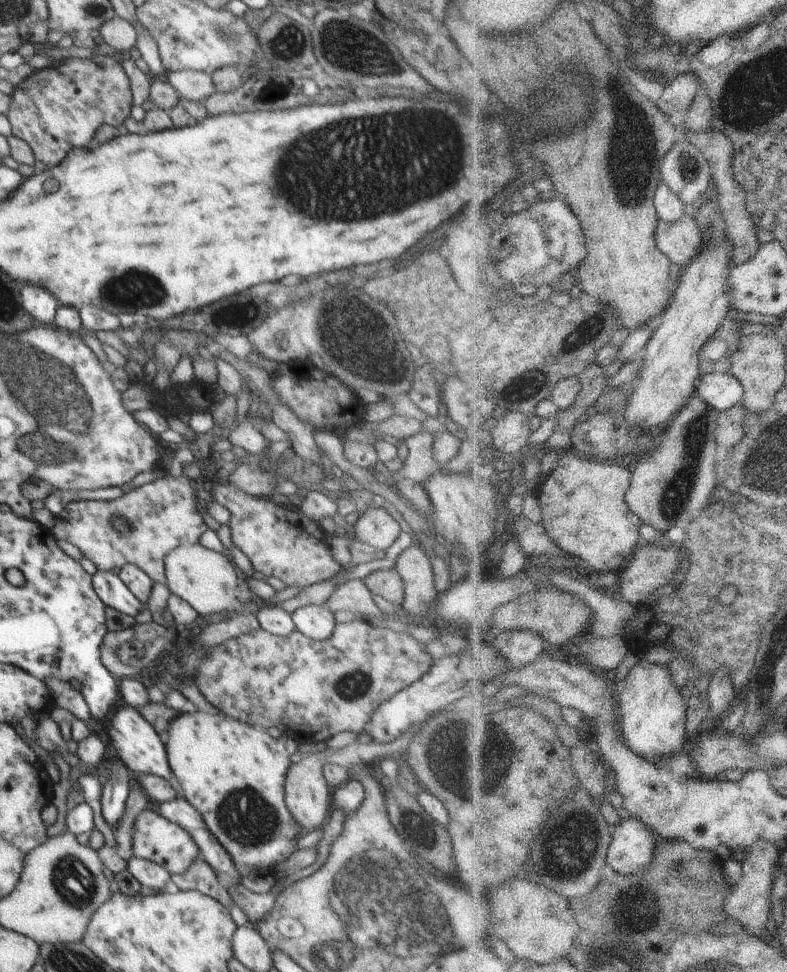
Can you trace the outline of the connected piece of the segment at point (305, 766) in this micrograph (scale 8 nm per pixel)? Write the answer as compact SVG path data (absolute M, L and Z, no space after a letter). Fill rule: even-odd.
M318 752L303 757L299 762L291 763L286 774L285 803L294 820L300 824L303 833L322 828L332 813L328 803L330 800L328 784L322 770L324 762L320 760L322 756L324 754Z

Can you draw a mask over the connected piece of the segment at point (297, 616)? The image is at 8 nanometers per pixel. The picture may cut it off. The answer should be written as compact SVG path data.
M324 604L300 607L291 616L296 630L312 640L328 640L336 626L333 612Z

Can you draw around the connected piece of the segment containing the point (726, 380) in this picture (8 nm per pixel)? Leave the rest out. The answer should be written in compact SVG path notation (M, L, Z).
M713 372L699 382L696 394L718 410L726 411L745 400L746 390L744 384L732 373Z

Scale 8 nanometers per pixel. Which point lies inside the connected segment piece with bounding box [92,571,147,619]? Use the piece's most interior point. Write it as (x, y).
(114, 594)

